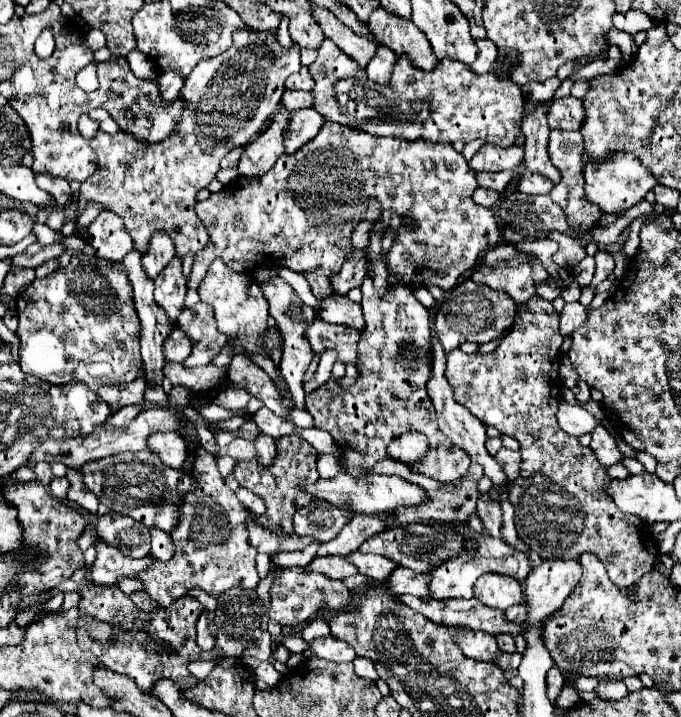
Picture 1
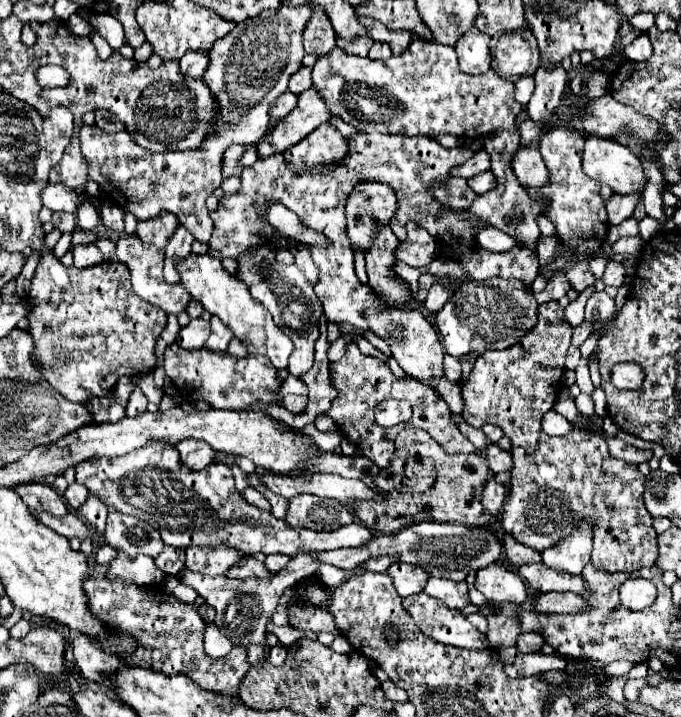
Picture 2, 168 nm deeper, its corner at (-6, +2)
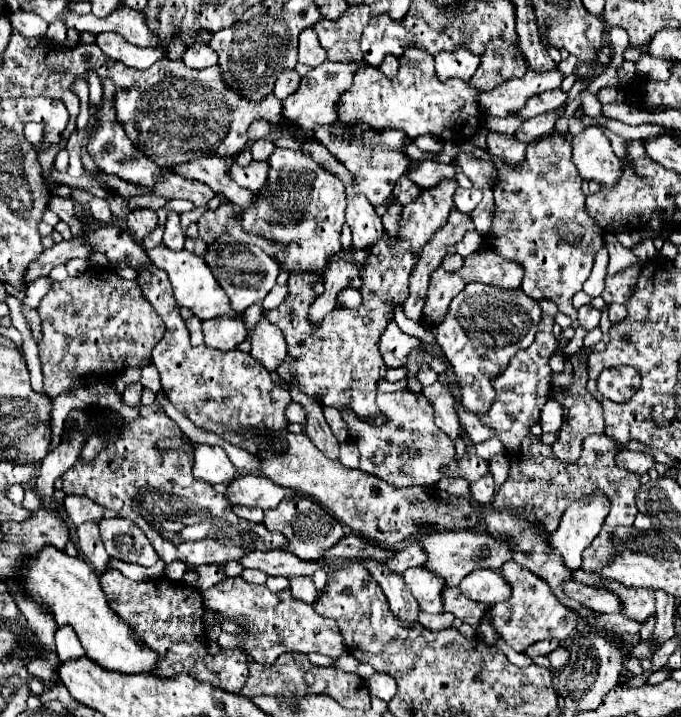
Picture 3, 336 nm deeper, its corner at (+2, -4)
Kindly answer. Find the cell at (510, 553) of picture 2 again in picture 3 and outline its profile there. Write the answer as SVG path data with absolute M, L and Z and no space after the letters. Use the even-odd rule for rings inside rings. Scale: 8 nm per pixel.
M507 561L501 571L503 579L511 585L511 597L503 603L495 603L491 607L491 625L493 631L517 653L523 653L531 643L537 643L547 637L555 637L559 641L565 641L575 629L579 615L575 615L571 609L563 607L551 591L547 591L547 583L543 583L537 575L531 575L525 567L519 567L515 561Z

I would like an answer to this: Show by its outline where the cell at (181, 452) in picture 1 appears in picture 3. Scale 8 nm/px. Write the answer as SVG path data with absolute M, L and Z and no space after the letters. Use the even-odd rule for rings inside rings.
M195 445L193 475L207 483L231 483L237 477L237 467L229 461L223 447Z

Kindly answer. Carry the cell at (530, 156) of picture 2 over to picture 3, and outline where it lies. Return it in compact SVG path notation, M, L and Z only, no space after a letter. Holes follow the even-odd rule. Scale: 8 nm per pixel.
M489 133L487 135L487 149L491 155L503 159L507 165L517 167L525 159L525 149L527 143L515 139L513 135L503 135L503 133Z

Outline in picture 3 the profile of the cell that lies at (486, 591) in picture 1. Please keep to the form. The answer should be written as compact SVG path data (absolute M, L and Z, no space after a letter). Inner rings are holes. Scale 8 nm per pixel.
M491 569L473 571L461 581L459 589L467 599L481 601L487 605L495 605L511 595L511 587L507 587L507 581Z

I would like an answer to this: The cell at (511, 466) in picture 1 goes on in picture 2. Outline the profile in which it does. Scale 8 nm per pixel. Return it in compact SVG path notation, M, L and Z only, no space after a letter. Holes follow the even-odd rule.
M491 445L491 449L487 449L487 465L493 473L503 473L503 471L511 471L513 469L513 455L511 451L501 449L499 445Z

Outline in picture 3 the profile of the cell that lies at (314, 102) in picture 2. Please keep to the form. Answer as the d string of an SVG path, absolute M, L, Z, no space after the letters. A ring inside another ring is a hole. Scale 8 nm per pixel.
M325 61L323 65L311 69L301 79L301 85L297 87L297 91L285 99L283 115L295 123L301 123L303 131L311 131L315 123L319 123L319 125L335 123L337 121L339 95L343 95L343 91L347 91L347 87L351 87L353 75L355 75L359 65L363 65L363 63L331 63L331 61Z

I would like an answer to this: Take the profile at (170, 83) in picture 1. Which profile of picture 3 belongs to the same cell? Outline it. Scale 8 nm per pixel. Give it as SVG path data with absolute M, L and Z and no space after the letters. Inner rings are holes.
M195 43L185 51L183 63L191 69L205 69L205 67L211 67L217 63L217 55L215 55L215 51L211 51L211 47L207 43Z

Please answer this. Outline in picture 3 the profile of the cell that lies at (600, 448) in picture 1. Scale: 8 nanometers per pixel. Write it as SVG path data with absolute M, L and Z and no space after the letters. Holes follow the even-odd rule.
M623 449L617 453L617 465L627 469L627 471L633 471L633 473L647 473L651 467L655 467L655 459L653 455L649 453L643 453L643 451L629 451L629 449Z

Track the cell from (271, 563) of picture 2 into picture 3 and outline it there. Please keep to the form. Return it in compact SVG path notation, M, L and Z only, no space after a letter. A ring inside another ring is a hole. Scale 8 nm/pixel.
M245 569L241 573L243 579L247 579L247 583L255 583L255 585L263 585L267 581L267 575L263 571L257 571L257 569Z

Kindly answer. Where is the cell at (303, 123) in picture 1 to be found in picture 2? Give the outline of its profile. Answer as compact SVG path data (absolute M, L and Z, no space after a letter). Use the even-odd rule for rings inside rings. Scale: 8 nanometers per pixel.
M323 123L319 129L311 131L299 145L287 149L287 167L297 173L301 169L311 169L319 163L333 163L343 159L347 153L345 137L331 125Z

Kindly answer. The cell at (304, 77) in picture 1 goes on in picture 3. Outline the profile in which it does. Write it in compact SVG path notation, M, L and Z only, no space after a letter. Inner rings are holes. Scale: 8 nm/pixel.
M293 69L291 71L283 71L283 75L279 75L279 79L275 83L275 89L273 89L275 97L277 99L287 99L287 95L297 91L299 81L301 81L301 77L297 75L297 71L293 71Z

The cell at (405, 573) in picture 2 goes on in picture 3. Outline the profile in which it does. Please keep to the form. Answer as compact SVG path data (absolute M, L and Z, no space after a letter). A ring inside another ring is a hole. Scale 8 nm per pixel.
M409 569L403 573L413 597L417 599L419 607L425 611L425 613L443 613L443 603L441 603L441 593L443 593L443 587L445 581L435 575L435 571L427 571L427 569Z

